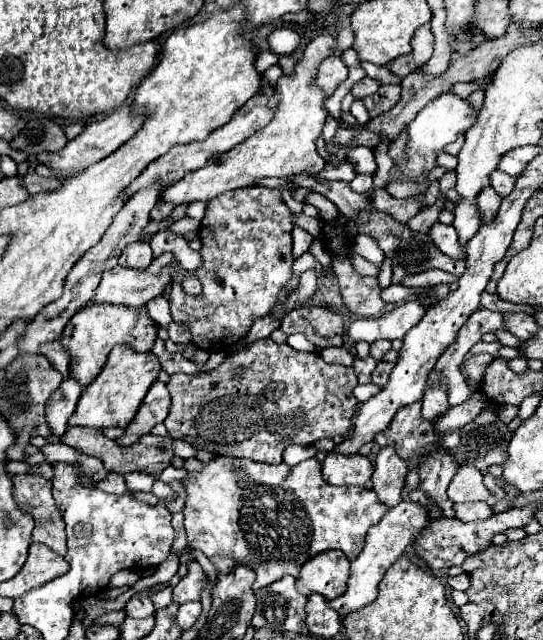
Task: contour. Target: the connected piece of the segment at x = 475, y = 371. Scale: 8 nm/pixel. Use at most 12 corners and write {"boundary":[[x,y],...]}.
{"boundary":[[488,353],[464,363],[466,385],[478,391],[486,367],[494,357]]}

